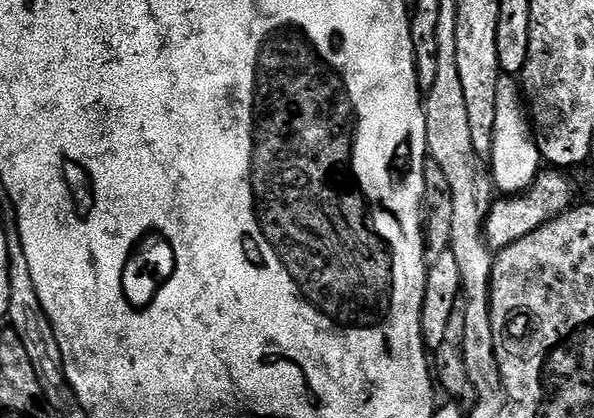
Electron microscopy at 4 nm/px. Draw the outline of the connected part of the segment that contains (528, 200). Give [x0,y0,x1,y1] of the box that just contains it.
[484,171,573,251]

